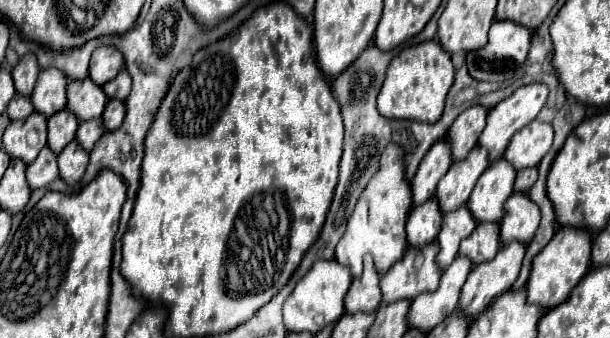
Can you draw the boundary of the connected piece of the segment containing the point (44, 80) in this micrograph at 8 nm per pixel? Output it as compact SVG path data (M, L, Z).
M46 68L38 74L38 82L32 94L34 110L50 118L58 110L66 108L66 74L56 68Z

